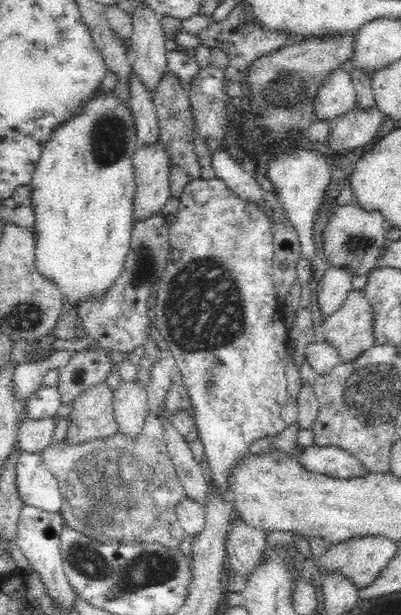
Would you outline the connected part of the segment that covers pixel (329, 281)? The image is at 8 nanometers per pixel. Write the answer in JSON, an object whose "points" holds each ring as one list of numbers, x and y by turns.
{"points":[[331,265,322,278,317,280,315,293,317,302,322,310,323,318,333,314,353,290,355,271,351,267]]}

